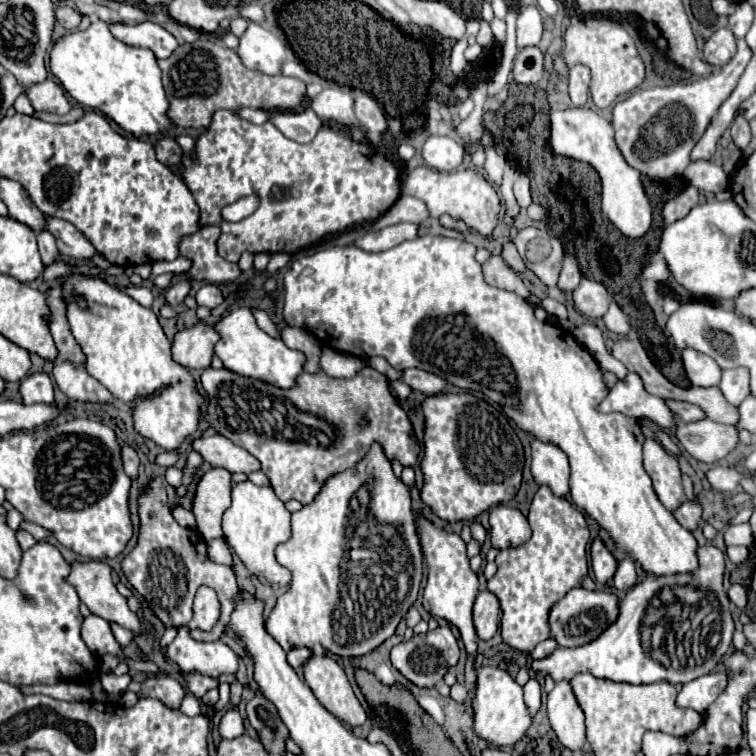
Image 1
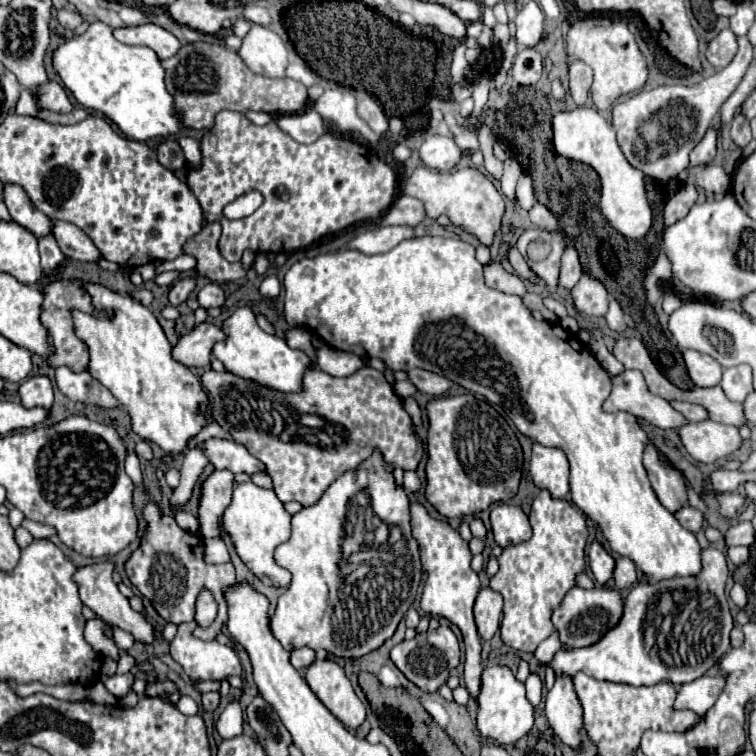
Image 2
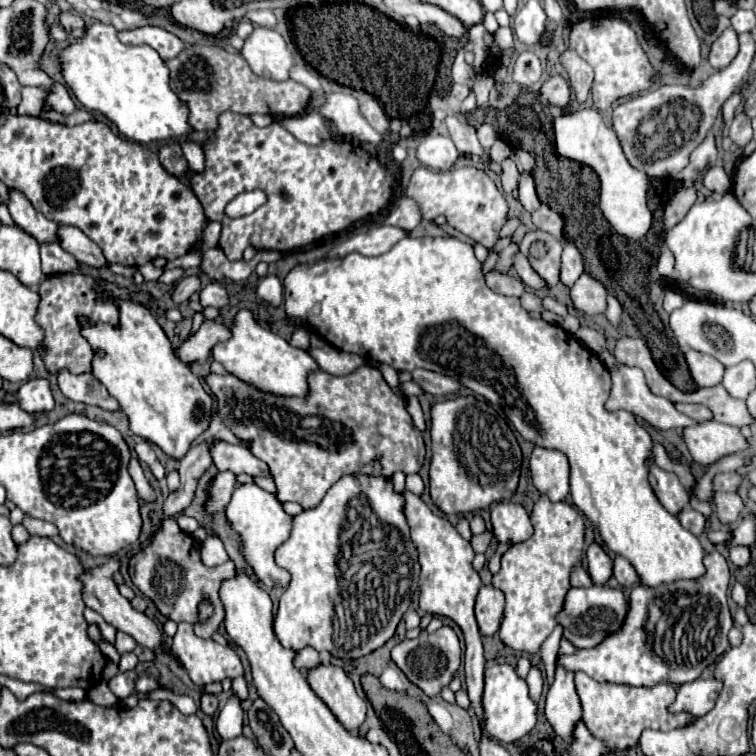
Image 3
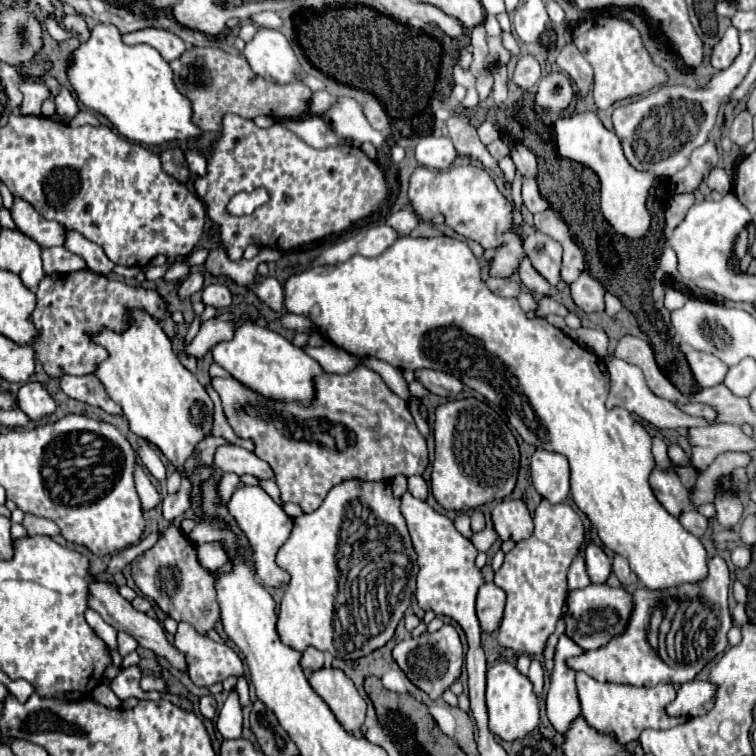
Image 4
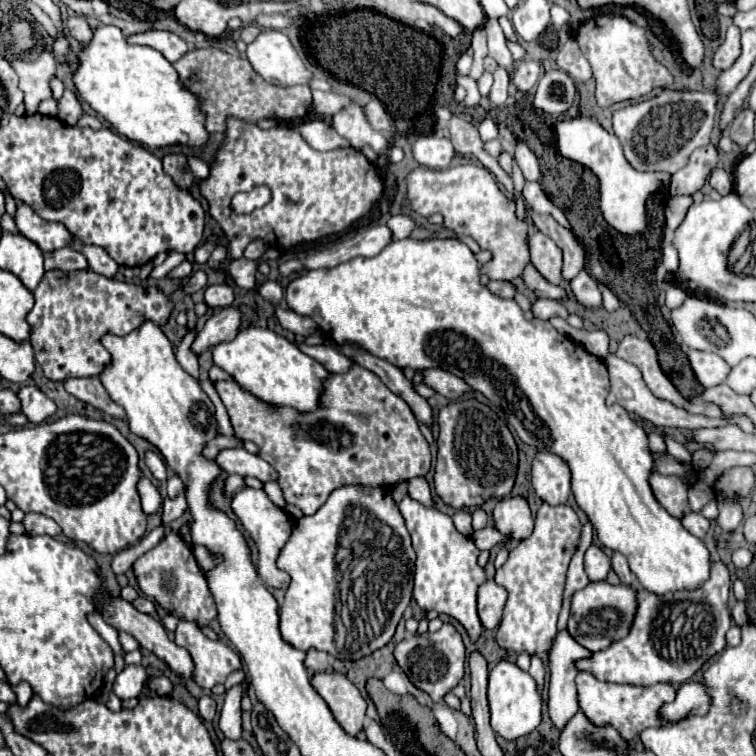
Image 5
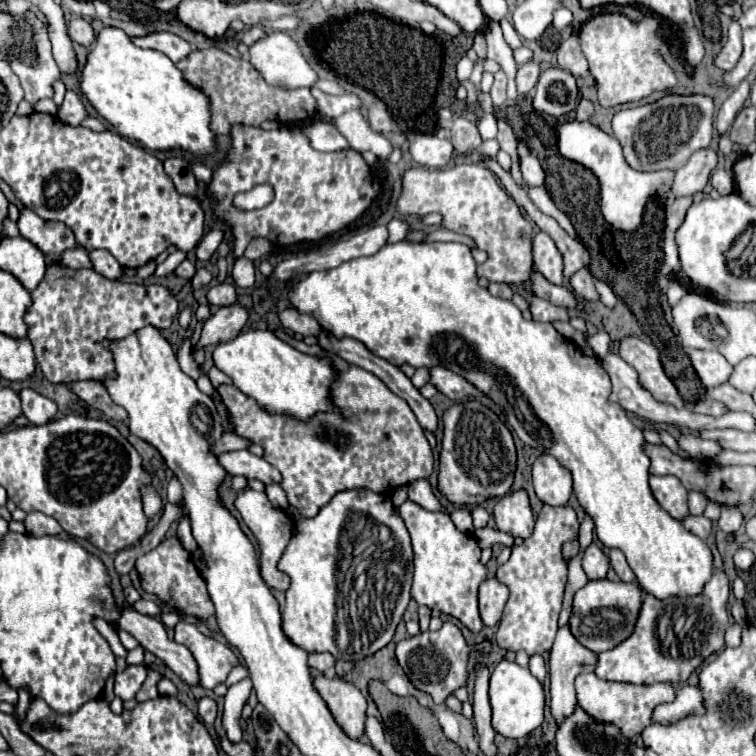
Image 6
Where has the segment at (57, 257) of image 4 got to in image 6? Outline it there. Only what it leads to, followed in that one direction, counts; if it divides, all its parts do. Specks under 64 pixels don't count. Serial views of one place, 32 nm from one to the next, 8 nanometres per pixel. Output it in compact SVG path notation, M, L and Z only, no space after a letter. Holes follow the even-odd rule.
M74 248L72 252L64 252L60 262L56 262L56 264L68 266L68 268L92 268L90 254L84 248Z

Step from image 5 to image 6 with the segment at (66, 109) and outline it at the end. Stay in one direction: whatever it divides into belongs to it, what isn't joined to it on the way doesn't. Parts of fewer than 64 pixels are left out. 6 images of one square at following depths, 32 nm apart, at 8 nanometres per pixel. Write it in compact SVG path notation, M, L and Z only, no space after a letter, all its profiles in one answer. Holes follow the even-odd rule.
M66 92L66 98L64 98L64 104L60 106L58 110L58 118L70 126L80 126L80 122L86 118L86 108L84 108L84 102L80 100L80 96L76 92Z

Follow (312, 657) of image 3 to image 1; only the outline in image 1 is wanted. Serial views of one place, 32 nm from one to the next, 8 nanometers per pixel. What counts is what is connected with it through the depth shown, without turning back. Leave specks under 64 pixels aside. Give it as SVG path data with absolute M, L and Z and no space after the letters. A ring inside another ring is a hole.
M292 648L288 652L288 662L292 664L294 670L300 670L312 656L312 650L310 648Z

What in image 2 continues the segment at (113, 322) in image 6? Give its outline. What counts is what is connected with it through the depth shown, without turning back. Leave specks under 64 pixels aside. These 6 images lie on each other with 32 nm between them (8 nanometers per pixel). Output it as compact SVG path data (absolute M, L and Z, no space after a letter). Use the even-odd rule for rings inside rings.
M60 278L54 282L48 282L42 286L44 302L42 302L42 312L40 312L40 322L48 330L48 340L52 344L52 354L46 358L52 368L58 366L68 366L72 372L82 372L88 370L88 346L76 336L74 332L74 322L72 322L72 312L80 310L86 314L92 314L96 318L112 318L112 310L104 308L94 308L90 294L84 290L84 280L80 278Z

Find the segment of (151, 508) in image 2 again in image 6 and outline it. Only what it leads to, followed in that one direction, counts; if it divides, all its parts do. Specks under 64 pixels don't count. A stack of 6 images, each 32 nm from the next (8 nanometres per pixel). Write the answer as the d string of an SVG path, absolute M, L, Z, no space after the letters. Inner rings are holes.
M166 538L160 546L156 546L154 550L146 552L144 556L140 556L136 560L136 570L142 578L142 588L150 594L156 594L158 598L162 598L168 606L172 608L180 608L190 616L200 616L200 618L208 618L214 614L204 578L198 574L192 556L180 546L178 538Z

